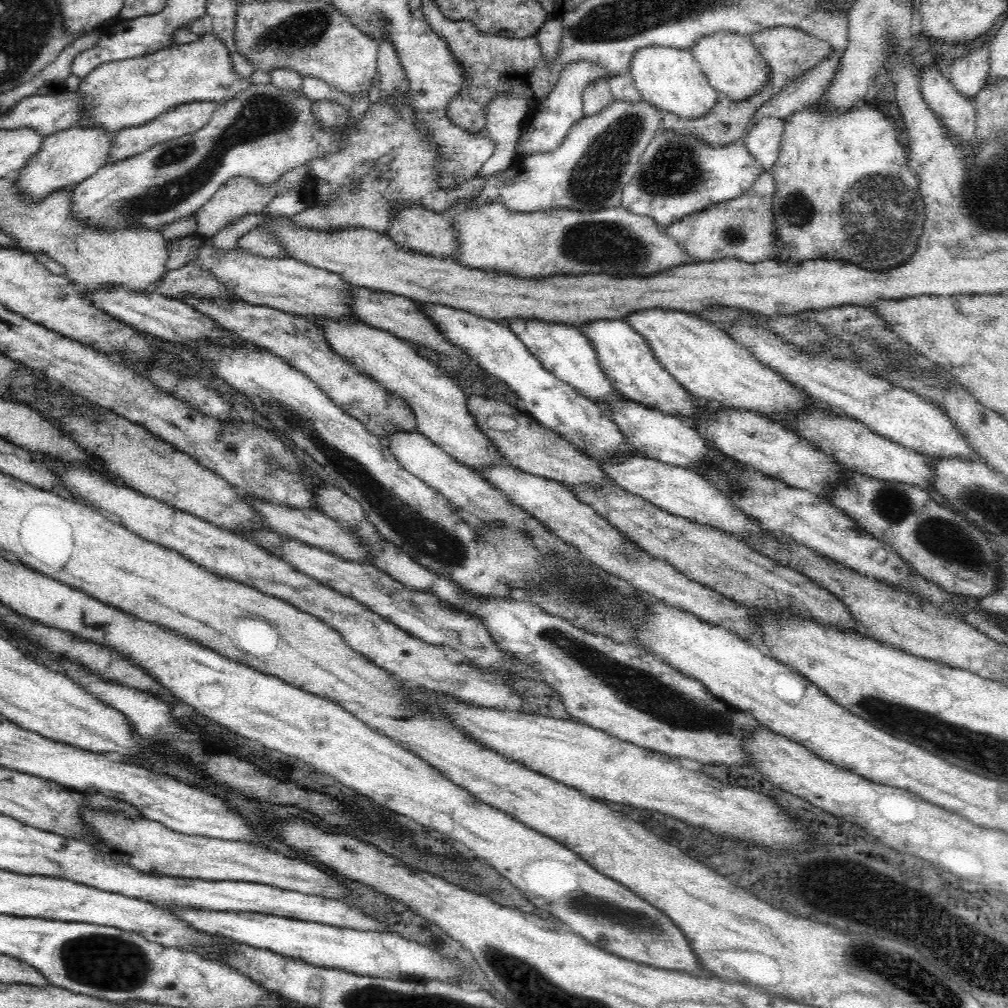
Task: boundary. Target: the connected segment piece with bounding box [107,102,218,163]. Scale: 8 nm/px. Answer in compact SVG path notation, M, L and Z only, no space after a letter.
M191 102L185 105L175 106L143 126L124 128L116 132L116 136L112 140L112 148L110 148L110 156L108 156L107 162L112 163L131 158L136 154L141 154L146 150L152 149L152 146L196 133L208 124L217 107L218 104L211 102Z

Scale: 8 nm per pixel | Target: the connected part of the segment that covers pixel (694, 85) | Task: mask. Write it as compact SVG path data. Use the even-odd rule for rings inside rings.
M669 46L638 48L634 50L628 66L641 100L653 104L660 111L678 115L680 119L696 119L707 114L716 104L718 92L710 86L688 48L686 50Z

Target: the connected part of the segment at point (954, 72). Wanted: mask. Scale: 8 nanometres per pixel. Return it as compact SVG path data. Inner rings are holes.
M988 48L980 52L970 50L966 56L953 61L951 73L948 75L960 94L973 98L984 84L984 78L990 68L990 53Z

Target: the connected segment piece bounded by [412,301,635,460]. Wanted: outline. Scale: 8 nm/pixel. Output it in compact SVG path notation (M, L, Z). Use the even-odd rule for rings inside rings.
M412 303L434 323L450 345L460 347L474 363L480 365L482 371L510 386L527 414L542 426L565 436L573 447L601 460L614 458L618 454L624 456L622 452L635 452L632 445L624 443L618 425L610 421L610 417L606 417L594 401L583 397L572 386L544 369L542 363L532 356L526 345L506 325L443 304Z

